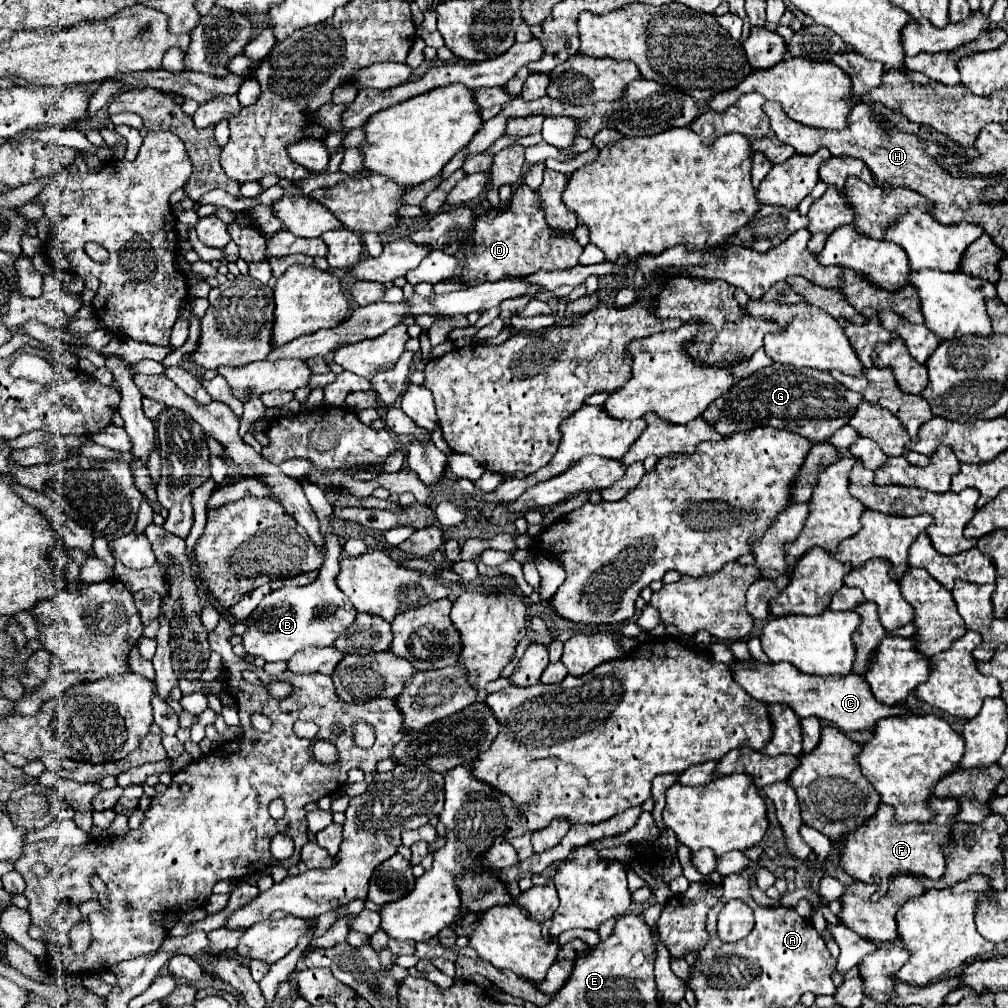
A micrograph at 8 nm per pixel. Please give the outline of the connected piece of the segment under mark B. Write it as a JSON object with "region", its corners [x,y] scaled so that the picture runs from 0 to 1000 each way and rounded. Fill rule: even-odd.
{"region":[[[302,477],[300,483],[310,505],[315,509],[317,527],[323,535],[323,555],[312,578],[302,582],[280,582],[276,586],[270,586],[258,596],[258,600],[242,616],[244,628],[240,630],[240,642],[244,644],[246,650],[260,652],[262,656],[286,656],[294,646],[302,642],[327,642],[329,634],[341,628],[349,620],[349,614],[353,612],[353,604],[339,598],[339,586],[333,582],[333,576],[331,576],[333,566],[337,564],[335,557],[339,553],[339,541],[329,523],[331,505],[321,493],[321,489],[317,487],[317,483],[306,477]]]}

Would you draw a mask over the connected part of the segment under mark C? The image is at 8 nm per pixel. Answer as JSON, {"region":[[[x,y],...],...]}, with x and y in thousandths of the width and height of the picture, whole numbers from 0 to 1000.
{"region":[[[728,654],[722,658],[722,664],[726,666],[728,676],[750,695],[758,697],[776,697],[782,699],[792,711],[812,711],[827,717],[835,725],[867,725],[869,717],[877,711],[885,709],[897,709],[899,703],[891,699],[875,699],[865,689],[861,678],[855,674],[855,670],[843,668],[839,672],[812,672],[802,670],[786,662],[786,658],[756,658],[756,656],[732,656]]]}

